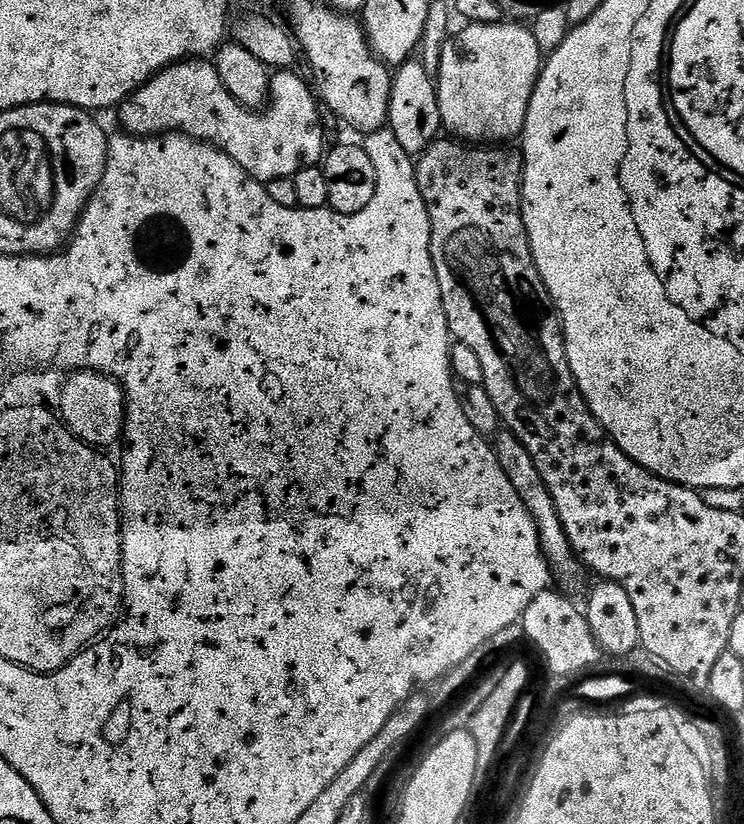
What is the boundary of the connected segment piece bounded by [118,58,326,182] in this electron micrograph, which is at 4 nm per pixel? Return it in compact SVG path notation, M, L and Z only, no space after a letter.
M204 58L182 60L179 64L171 64L169 68L162 69L157 76L151 76L138 91L119 105L120 124L124 127L121 129L137 136L183 134L200 140L203 144L213 144L215 148L234 158L234 162L238 162L238 166L242 166L242 170L246 170L246 174L250 174L255 180L267 182L278 178L291 178L303 168L317 167L326 155L324 128L320 125L321 105L309 81L304 81L298 73L296 70L277 71L268 86L266 107L263 110L253 110L239 104L230 94L230 90L222 86L215 63Z

